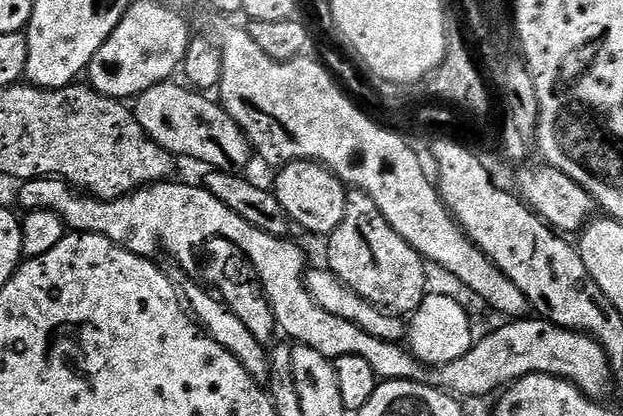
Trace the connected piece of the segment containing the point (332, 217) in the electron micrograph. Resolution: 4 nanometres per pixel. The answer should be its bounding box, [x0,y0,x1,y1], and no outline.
[273,161,348,233]

